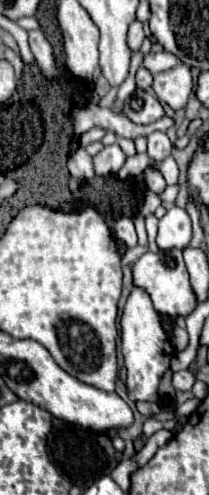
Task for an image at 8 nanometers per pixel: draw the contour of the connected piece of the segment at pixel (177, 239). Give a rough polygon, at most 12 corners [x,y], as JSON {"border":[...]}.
{"border":[[173,207],[159,221],[161,251],[185,249],[191,219]]}

